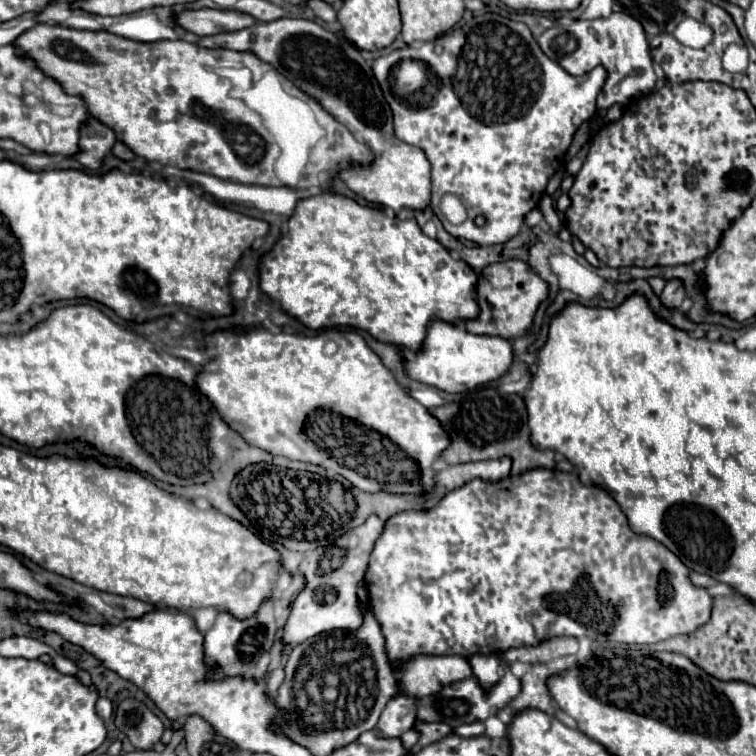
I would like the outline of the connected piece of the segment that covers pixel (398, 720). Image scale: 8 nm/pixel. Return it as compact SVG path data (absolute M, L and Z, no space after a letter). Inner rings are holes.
M403 693L393 697L379 717L379 723L377 723L379 735L399 737L405 731L413 729L413 725L415 725L415 703L417 703L417 699L407 697Z

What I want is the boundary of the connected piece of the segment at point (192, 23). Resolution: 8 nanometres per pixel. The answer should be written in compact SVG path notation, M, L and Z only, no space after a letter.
M183 9L175 15L179 27L195 33L195 35L215 35L223 31L237 31L255 25L255 19L223 9Z

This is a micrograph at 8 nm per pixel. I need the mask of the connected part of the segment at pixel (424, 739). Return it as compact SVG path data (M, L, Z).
M417 723L415 729L421 731L421 737L417 742L419 749L427 747L427 745L431 745L435 741L441 741L443 737L453 733L453 729L449 725L445 725L445 723Z

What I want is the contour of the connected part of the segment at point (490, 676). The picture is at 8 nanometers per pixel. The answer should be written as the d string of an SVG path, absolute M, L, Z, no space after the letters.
M471 655L469 665L471 665L471 671L473 671L475 679L479 681L479 685L483 685L483 689L491 689L491 685L495 685L495 681L499 681L497 655Z

